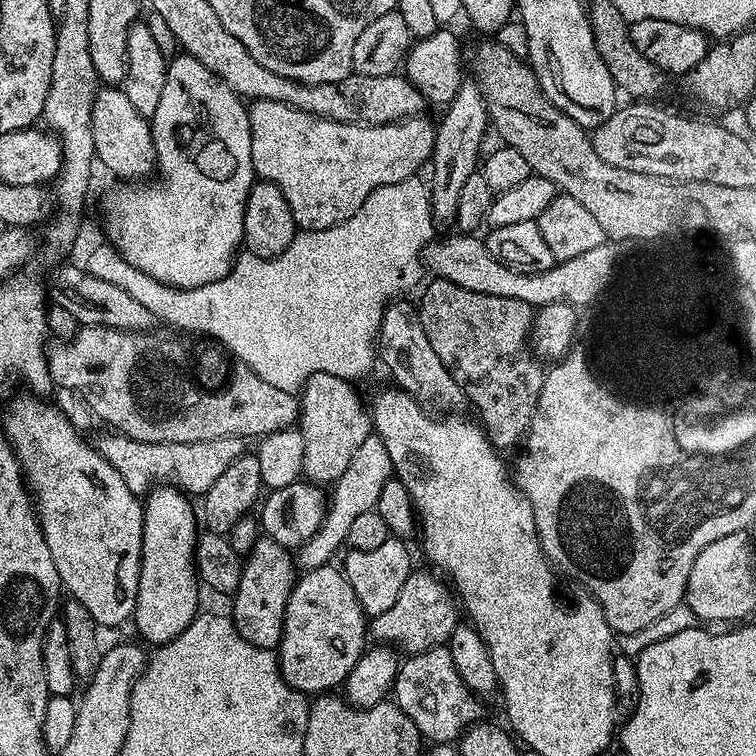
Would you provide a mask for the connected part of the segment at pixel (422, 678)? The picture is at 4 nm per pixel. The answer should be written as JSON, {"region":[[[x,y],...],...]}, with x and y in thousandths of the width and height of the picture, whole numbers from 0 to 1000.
{"region":[[[587,854],[541,866],[530,877],[524,888],[521,929],[553,960],[557,975],[573,985],[607,980],[611,970],[636,951],[636,927],[606,897]]]}

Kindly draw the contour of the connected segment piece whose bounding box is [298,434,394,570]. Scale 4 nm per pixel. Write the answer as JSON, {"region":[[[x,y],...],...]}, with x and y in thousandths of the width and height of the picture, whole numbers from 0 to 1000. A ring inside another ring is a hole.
{"region":[[[496,574],[487,577],[484,585],[479,585],[474,601],[468,601],[463,616],[458,616],[458,627],[452,627],[452,632],[447,632],[438,647],[434,677],[429,683],[426,696],[406,717],[397,721],[396,750],[406,754],[435,745],[440,739],[438,735],[450,724],[452,726],[456,724],[468,685],[474,685],[474,680],[484,680],[496,673],[505,646],[520,630],[521,620],[516,611],[516,601],[511,601],[511,590],[503,583],[501,577]]]}

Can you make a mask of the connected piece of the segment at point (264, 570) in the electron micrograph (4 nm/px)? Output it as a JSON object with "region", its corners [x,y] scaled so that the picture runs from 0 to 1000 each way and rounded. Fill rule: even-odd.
{"region":[[[345,708],[336,728],[323,741],[320,765],[315,770],[310,787],[306,790],[304,813],[307,825],[331,849],[343,857],[369,858],[378,796],[386,784],[386,776],[394,766],[394,746],[388,731],[362,717],[354,709]]]}

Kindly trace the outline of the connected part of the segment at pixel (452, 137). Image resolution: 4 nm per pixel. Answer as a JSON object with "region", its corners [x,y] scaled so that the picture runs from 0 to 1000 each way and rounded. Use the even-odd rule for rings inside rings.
{"region":[[[616,108],[601,124],[601,130],[586,144],[587,155],[579,159],[577,187],[569,213],[571,238],[569,237],[569,258],[571,261],[571,288],[578,298],[593,296],[604,290],[611,262],[611,246],[632,225],[638,212],[635,189],[640,185],[640,173],[647,173],[648,160],[643,135],[638,130],[635,116],[628,108]]]}

